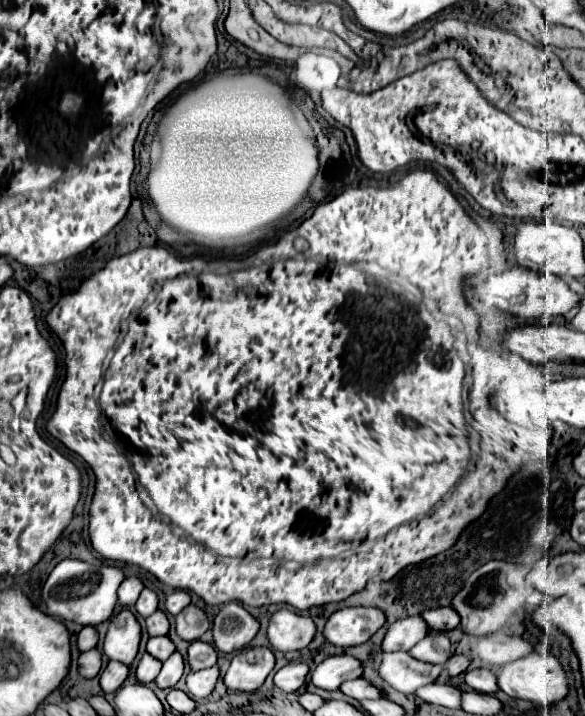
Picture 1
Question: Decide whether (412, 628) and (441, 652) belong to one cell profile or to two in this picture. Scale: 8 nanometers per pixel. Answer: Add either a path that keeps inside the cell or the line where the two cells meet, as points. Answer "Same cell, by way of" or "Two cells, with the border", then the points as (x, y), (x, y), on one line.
Two cells, with the border (408, 651), (412, 646), (414, 646), (414, 644), (417, 644), (422, 638), (425, 638), (425, 635), (429, 634), (429, 631)

